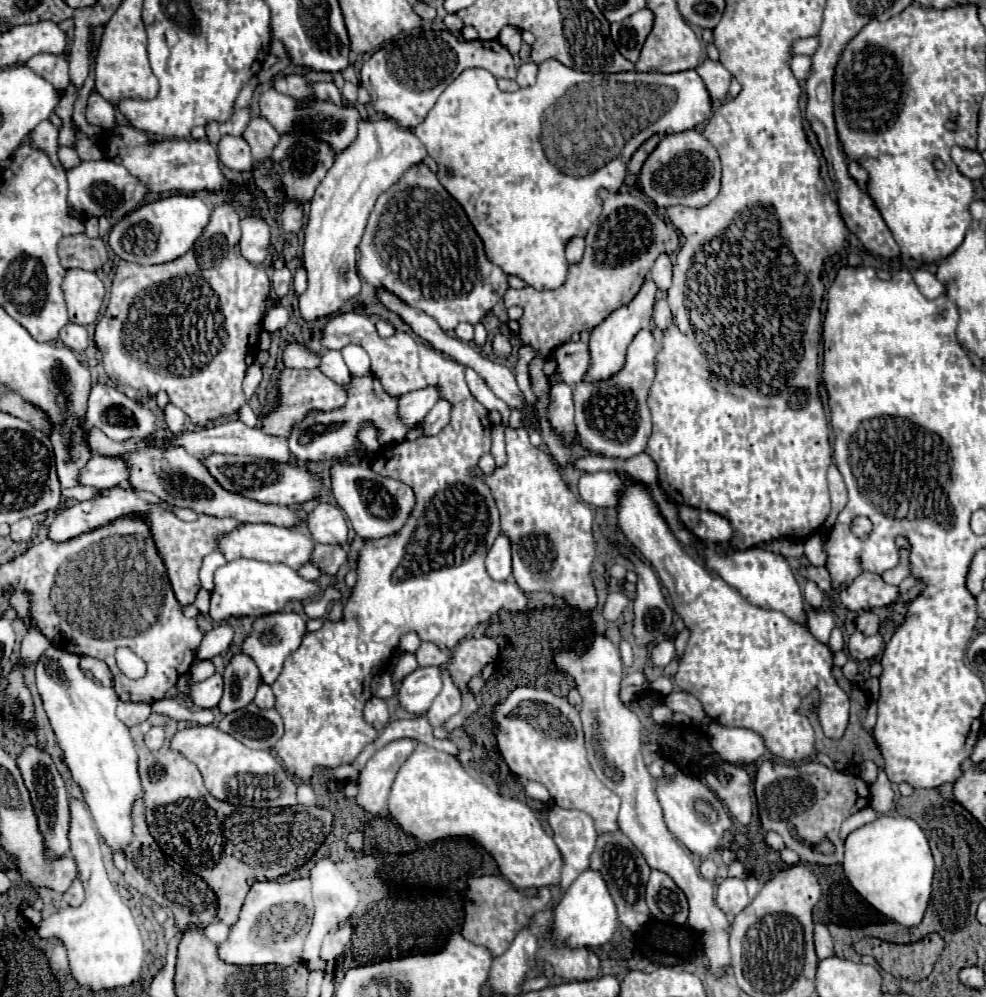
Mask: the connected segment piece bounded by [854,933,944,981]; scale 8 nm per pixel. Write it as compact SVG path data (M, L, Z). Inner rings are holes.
M930 933L916 943L898 945L876 937L864 937L854 945L854 949L858 955L872 955L880 967L892 975L922 981L932 973L932 965L944 949L944 939L938 933Z

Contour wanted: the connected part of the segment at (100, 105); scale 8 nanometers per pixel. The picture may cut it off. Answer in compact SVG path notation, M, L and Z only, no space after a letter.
M92 91L88 97L86 119L92 125L98 125L102 129L112 129L114 127L114 107L106 99L102 99L100 93Z

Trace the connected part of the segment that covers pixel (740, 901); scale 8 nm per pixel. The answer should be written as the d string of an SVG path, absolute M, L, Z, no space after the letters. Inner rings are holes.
M726 877L720 883L718 891L716 891L716 903L718 903L718 907L728 917L738 915L750 903L750 897L746 893L744 881L742 879L730 879L730 877Z

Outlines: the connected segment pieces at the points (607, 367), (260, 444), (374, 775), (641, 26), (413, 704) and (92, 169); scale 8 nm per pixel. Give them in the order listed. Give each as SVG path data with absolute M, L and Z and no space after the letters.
M646 279L644 285L640 287L640 293L636 293L636 297L628 303L618 307L616 311L612 311L598 327L592 329L590 335L590 369L588 369L588 381L600 381L600 379L608 379L610 375L614 375L616 371L620 371L620 367L624 365L624 355L626 355L626 347L630 345L630 341L634 339L634 335L650 325L652 319L652 305L656 299L656 283L652 279Z
M218 421L216 425L212 425L210 429L200 429L200 431L188 431L182 433L180 437L172 437L174 443L182 445L184 449L188 449L190 455L204 459L208 453L234 453L234 455L254 455L254 457L264 457L276 463L290 463L290 455L288 455L288 441L284 437L276 437L276 435L266 435L262 429L254 427L250 429L248 425L244 425L242 421Z
M398 739L382 749L378 749L358 777L358 795L356 803L372 815L380 815L386 809L386 799L392 787L392 781L400 765L408 759L414 749L412 739Z
M640 9L632 17L626 17L620 23L612 23L610 33L618 51L632 63L638 61L640 49L652 29L652 11Z
M418 667L402 681L398 701L408 713L422 715L424 711L428 711L440 689L442 689L442 669Z
M100 159L100 161L82 161L78 167L68 171L68 203L76 213L80 215L104 215L108 219L120 221L128 213L132 213L136 207L142 205L148 187L140 183L136 177L132 177L124 165L114 163L110 159Z

